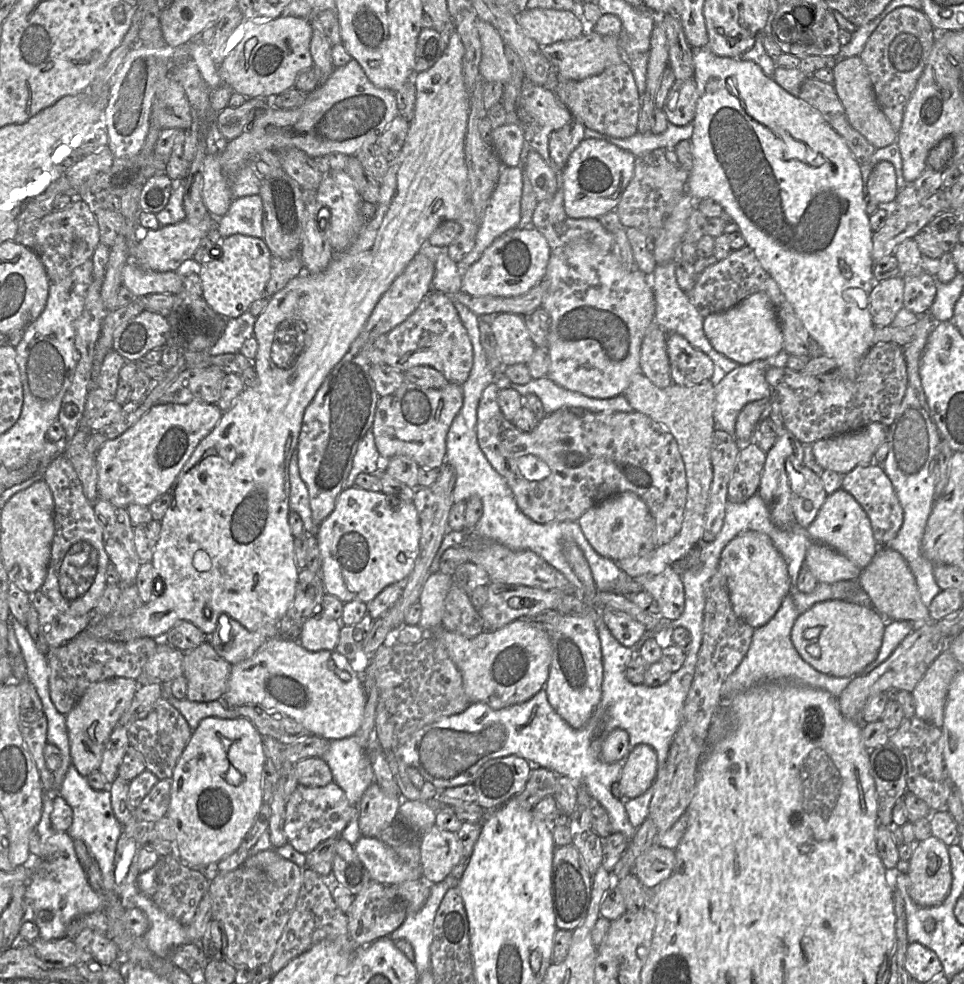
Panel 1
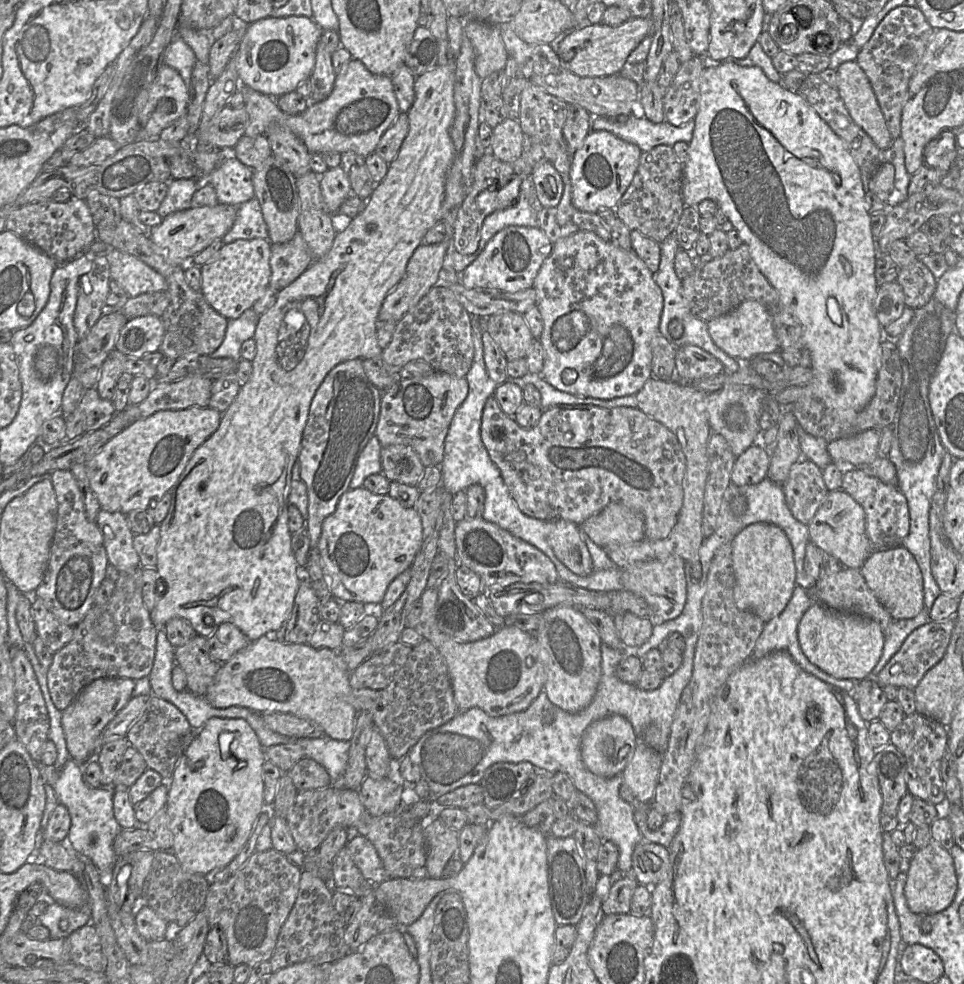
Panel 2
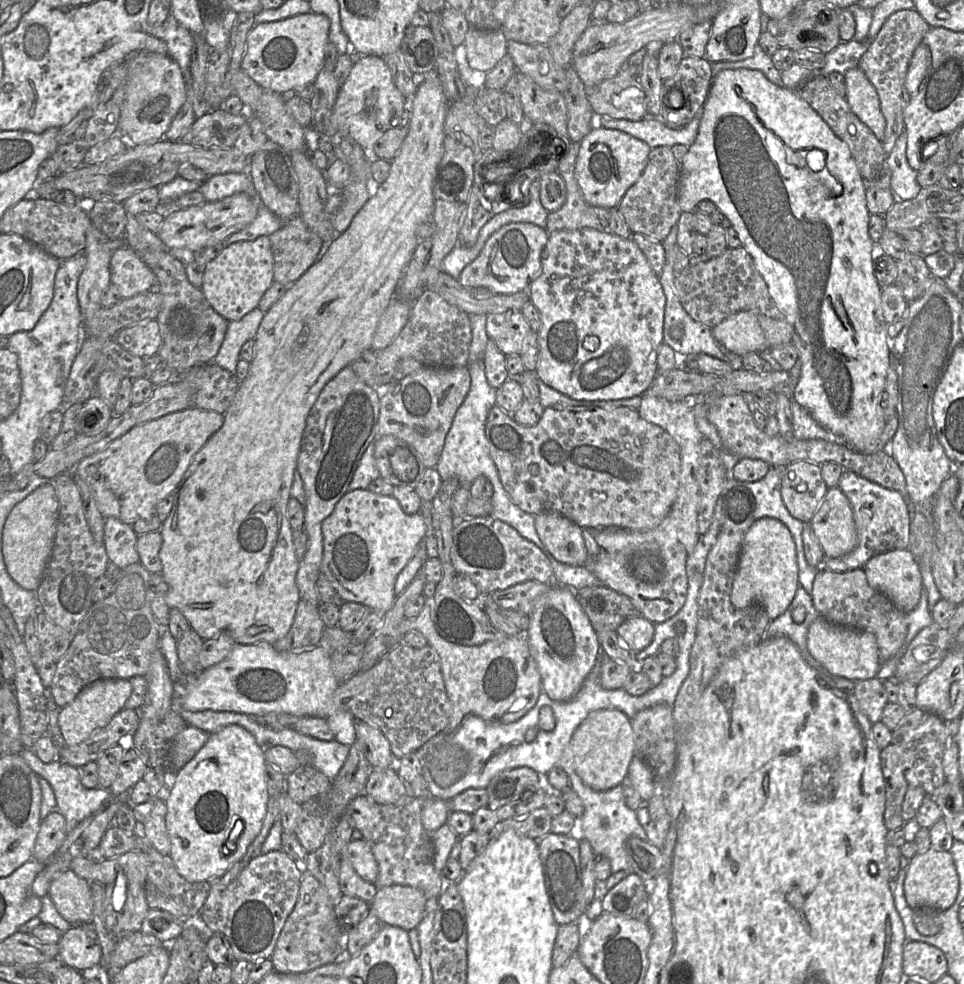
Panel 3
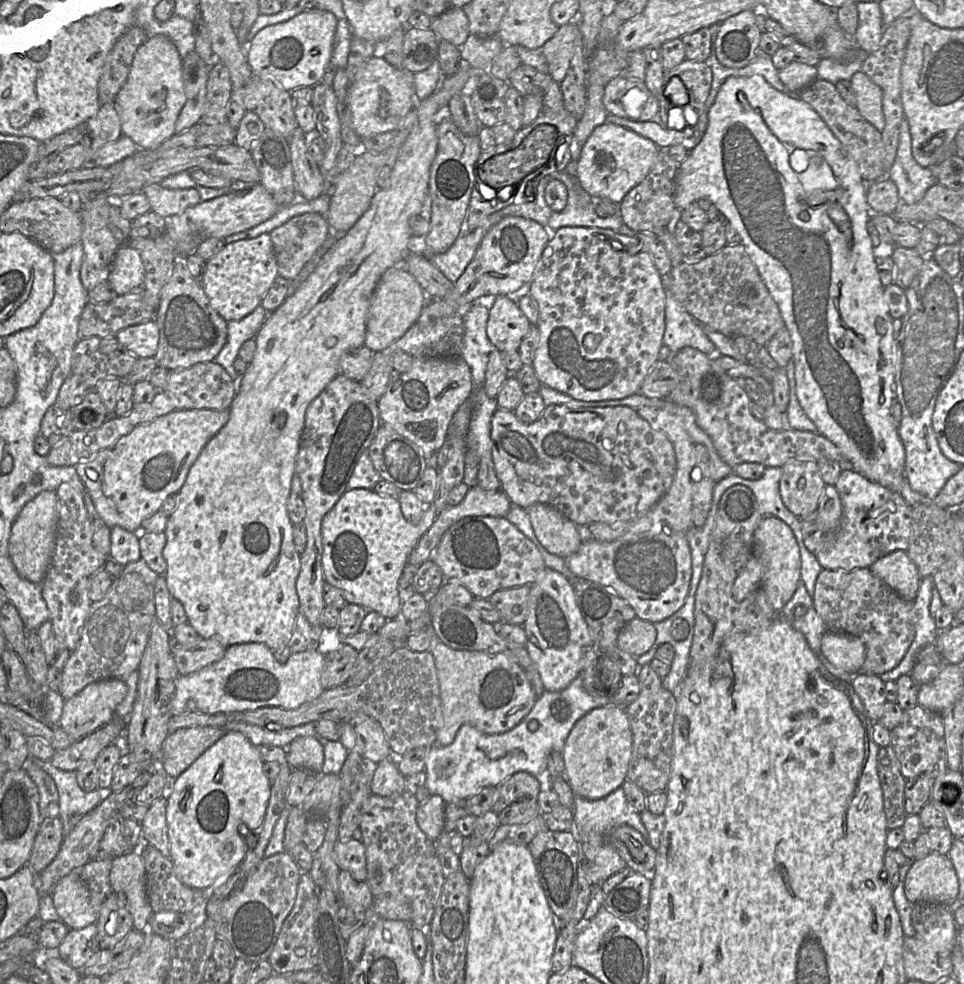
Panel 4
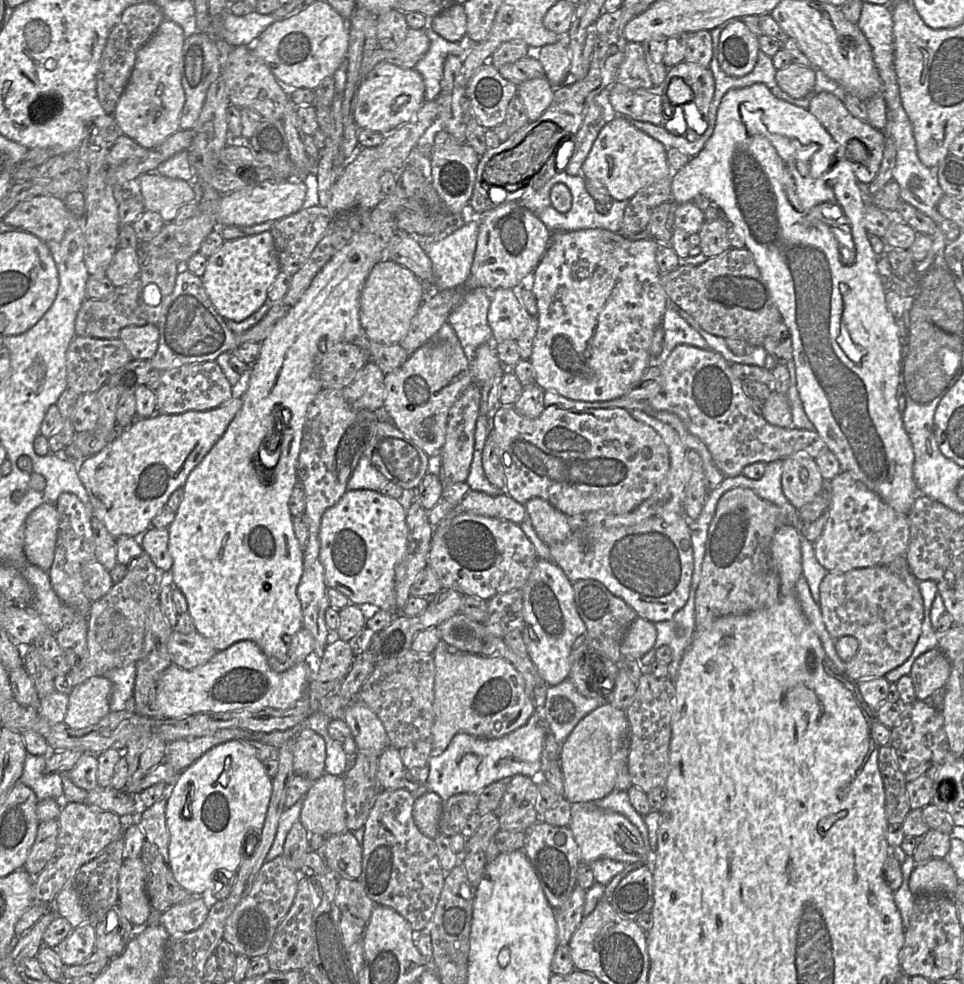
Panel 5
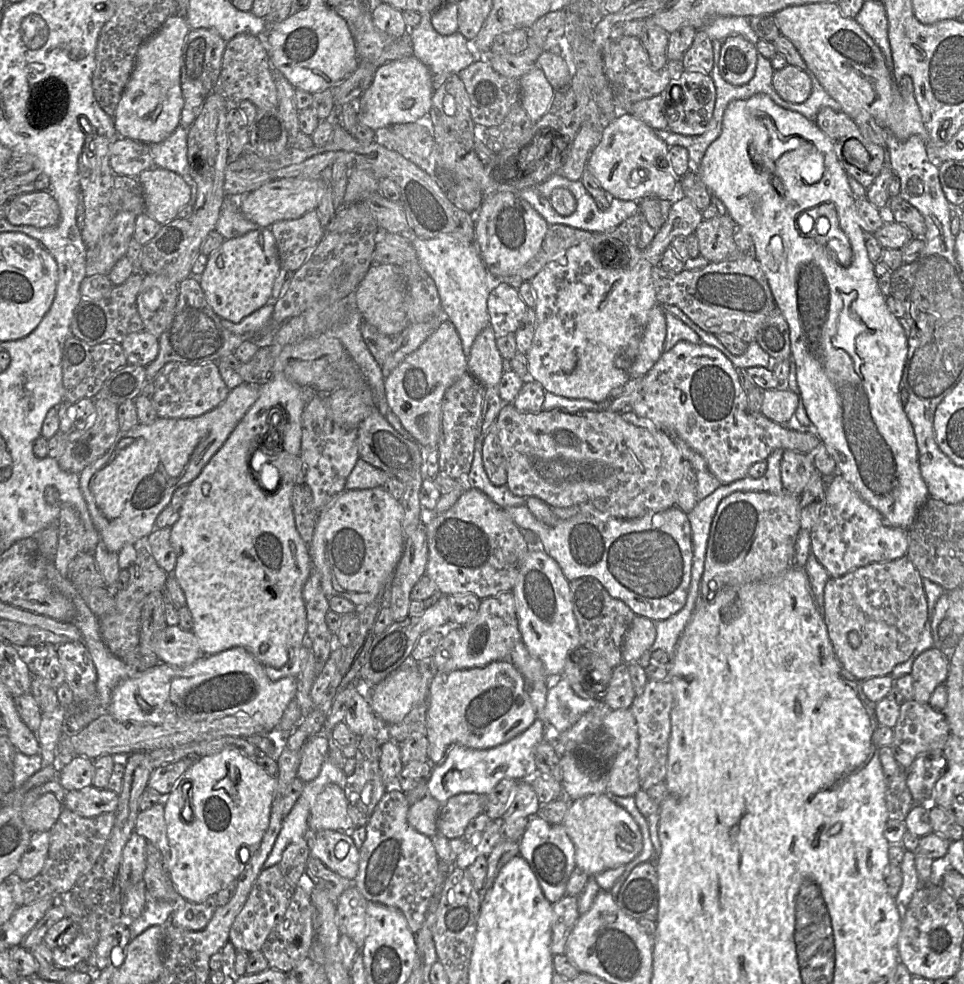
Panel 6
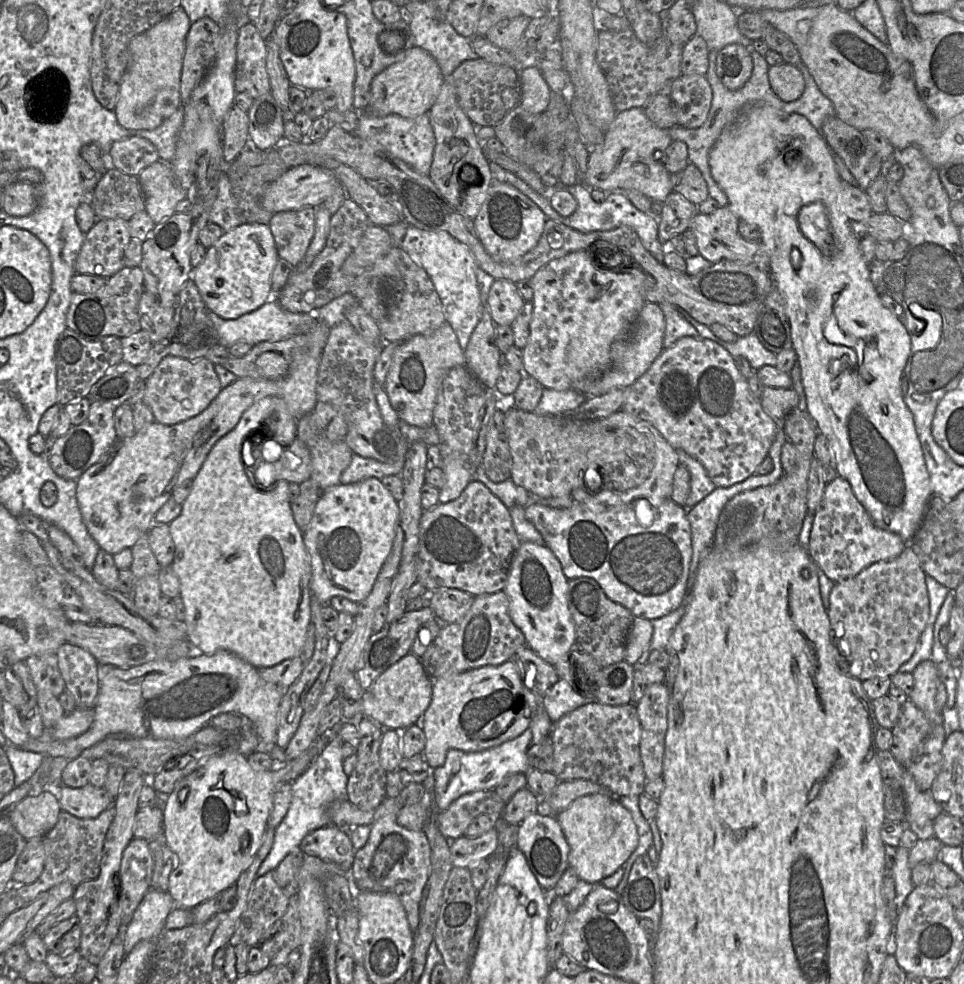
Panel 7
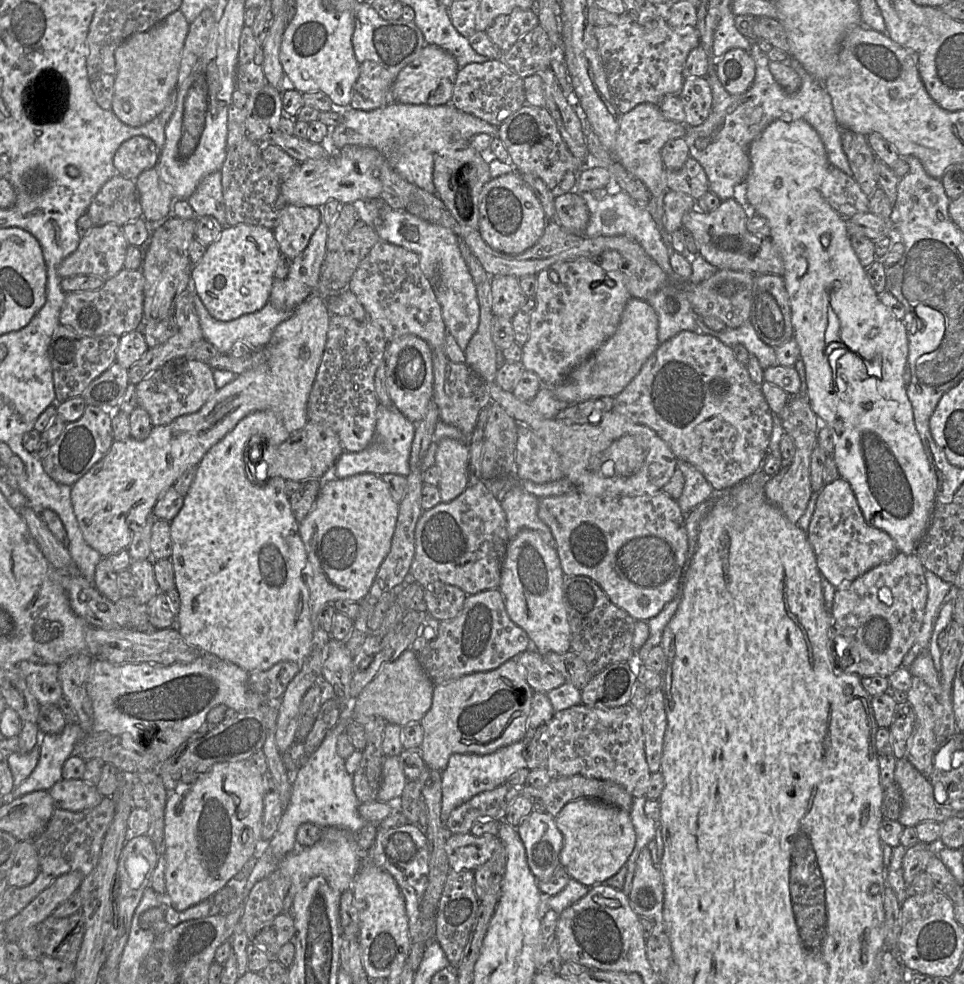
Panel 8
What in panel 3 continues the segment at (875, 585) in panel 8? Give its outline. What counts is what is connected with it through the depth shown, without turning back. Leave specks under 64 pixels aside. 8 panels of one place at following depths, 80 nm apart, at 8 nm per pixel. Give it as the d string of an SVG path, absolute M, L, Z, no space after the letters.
M819 568L813 583L812 599L815 609L826 620L872 633L876 637L880 664L891 659L905 641L908 631L906 614L868 584L863 568L845 572Z

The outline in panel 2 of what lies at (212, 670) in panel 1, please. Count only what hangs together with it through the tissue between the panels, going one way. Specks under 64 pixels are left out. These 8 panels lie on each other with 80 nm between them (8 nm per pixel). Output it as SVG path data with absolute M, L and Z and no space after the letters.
M199 635L175 648L175 662L186 675L186 689L195 696L205 696L222 664L210 659L207 639Z

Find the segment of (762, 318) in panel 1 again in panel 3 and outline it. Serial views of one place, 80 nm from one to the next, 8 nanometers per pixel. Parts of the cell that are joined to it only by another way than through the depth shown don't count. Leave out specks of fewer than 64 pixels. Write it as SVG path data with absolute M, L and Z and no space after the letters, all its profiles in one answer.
M751 311L732 314L711 331L724 350L741 357L749 352L760 353L770 349L758 318Z

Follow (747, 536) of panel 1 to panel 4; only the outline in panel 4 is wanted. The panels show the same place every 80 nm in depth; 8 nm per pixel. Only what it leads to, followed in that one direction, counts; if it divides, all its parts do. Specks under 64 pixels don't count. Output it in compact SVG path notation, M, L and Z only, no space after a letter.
M764 517L754 533L753 555L734 582L735 600L743 601L753 591L762 589L771 607L779 613L793 597L800 580L800 549L792 529L777 517Z

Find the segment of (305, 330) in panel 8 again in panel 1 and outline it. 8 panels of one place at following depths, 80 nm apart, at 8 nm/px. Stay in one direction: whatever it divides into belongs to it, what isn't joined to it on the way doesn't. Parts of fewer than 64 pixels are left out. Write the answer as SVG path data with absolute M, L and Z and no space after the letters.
M192 400L187 404L153 405L121 435L106 441L95 454L98 496L117 507L126 508L130 504L149 506L168 491L198 443L212 431L223 412L216 404L201 400Z

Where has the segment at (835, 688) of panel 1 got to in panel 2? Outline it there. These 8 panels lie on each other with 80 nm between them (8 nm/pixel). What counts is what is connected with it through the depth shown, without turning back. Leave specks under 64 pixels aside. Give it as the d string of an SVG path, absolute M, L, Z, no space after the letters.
M796 585L793 591L793 595L783 612L765 624L765 627L755 644L751 659L760 659L776 651L785 651L790 654L793 660L807 673L819 678L820 680L830 685L835 686L838 689L851 693L855 688L856 681L853 681L851 679L837 679L828 675L827 673L816 667L814 664L812 664L805 656L800 647L797 633L798 626L803 615L813 605L813 603L813 596L811 596L808 591L806 591L802 587Z

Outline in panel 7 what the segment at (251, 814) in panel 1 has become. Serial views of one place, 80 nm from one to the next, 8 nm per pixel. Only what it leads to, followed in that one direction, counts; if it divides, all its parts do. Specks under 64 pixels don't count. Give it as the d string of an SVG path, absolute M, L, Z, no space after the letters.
M337 728L327 730L321 736L317 735L300 756L284 763L273 761L270 771L253 769L247 756L238 753L213 756L176 784L174 790L162 801L162 809L166 844L176 859L176 864L169 875L167 891L177 907L193 909L236 884L240 875L253 862L262 845L277 789L297 779L335 736L337 736Z

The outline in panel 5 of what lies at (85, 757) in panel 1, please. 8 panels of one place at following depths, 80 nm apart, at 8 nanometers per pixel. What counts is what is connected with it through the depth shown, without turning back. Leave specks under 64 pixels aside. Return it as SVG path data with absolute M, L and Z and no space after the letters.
M103 676L89 678L74 687L68 695L68 706L63 723L75 730L98 723L110 712L111 688L110 680Z

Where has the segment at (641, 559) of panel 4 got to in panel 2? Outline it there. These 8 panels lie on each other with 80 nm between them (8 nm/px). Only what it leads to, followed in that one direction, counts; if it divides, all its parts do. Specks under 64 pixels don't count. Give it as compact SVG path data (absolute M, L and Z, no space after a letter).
M672 554L668 558L638 562L620 570L624 590L634 592L646 600L652 610L654 623L673 620L682 613L687 599L685 561L682 557Z

